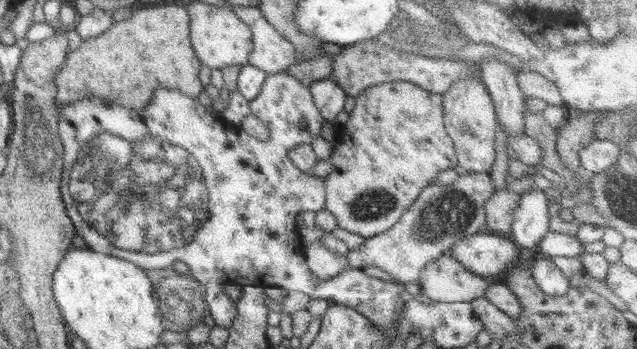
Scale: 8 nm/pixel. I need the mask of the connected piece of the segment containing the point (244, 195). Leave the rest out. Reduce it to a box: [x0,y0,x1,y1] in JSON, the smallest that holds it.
[58,73,406,329]

